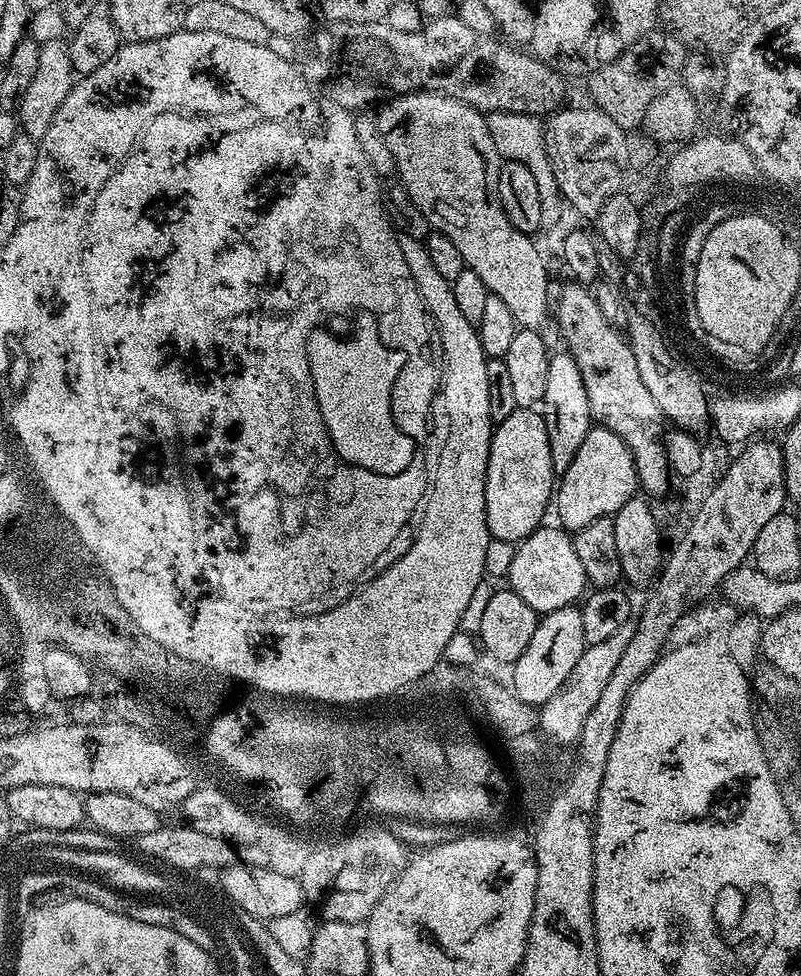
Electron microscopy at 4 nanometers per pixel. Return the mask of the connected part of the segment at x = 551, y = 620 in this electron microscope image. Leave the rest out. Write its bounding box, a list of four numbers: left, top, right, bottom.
[510,606,585,706]

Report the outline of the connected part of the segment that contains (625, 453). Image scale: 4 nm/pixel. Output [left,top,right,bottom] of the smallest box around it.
[554,426,637,534]

